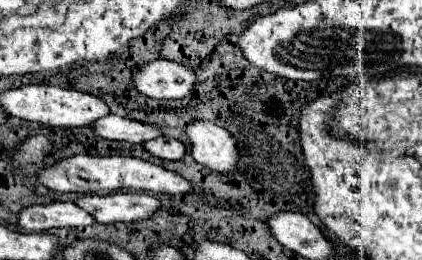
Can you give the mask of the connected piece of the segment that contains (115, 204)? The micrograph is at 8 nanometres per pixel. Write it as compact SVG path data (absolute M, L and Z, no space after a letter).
M115 192L115 194L85 194L75 200L79 208L89 212L99 224L137 222L159 210L159 200L145 192Z

